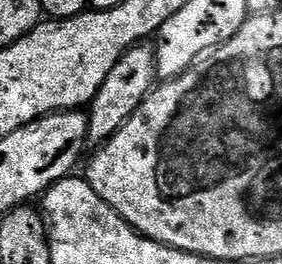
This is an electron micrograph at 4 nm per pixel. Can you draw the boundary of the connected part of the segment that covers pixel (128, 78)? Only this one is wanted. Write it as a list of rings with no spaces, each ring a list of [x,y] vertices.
[[[151,42],[138,43],[126,53],[122,53],[114,69],[110,69],[106,81],[102,81],[102,89],[98,89],[98,93],[86,108],[88,143],[103,145],[112,139],[114,133],[118,133],[118,129],[122,129],[122,125],[126,125],[126,121],[134,117],[134,113],[140,108],[144,98],[154,89],[157,79],[156,49]]]

